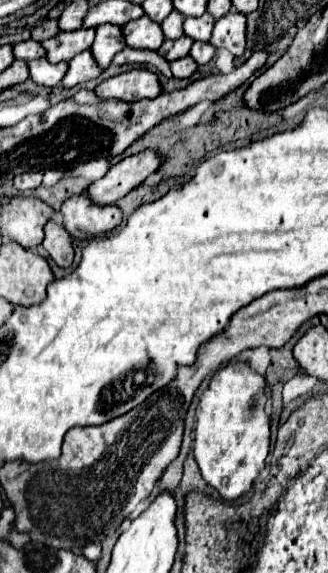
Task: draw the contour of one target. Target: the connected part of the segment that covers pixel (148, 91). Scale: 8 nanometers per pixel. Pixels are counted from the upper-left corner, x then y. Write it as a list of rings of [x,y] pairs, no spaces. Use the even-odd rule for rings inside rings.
[[[136,68],[122,72],[114,78],[104,80],[100,86],[94,90],[100,98],[118,98],[118,100],[128,100],[136,102],[142,98],[156,98],[164,92],[158,76],[146,68]]]

